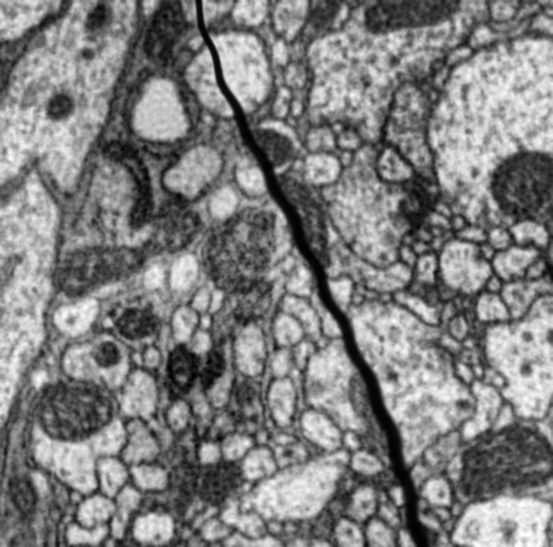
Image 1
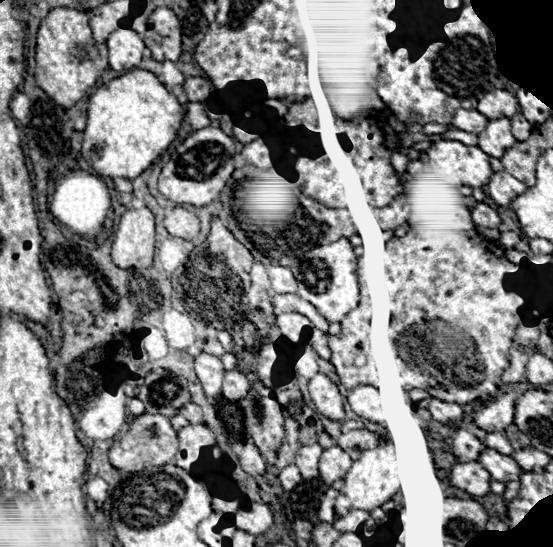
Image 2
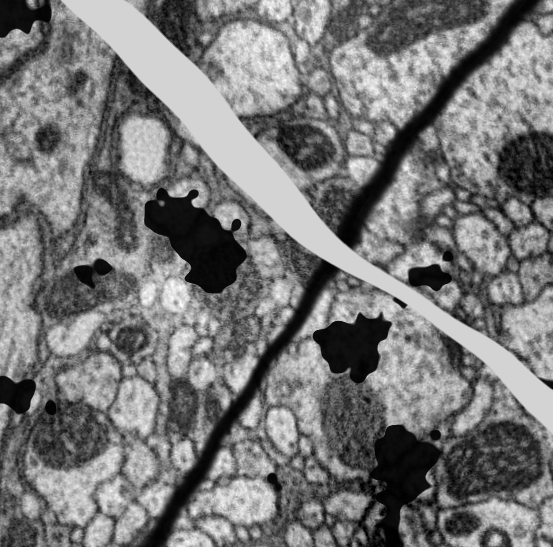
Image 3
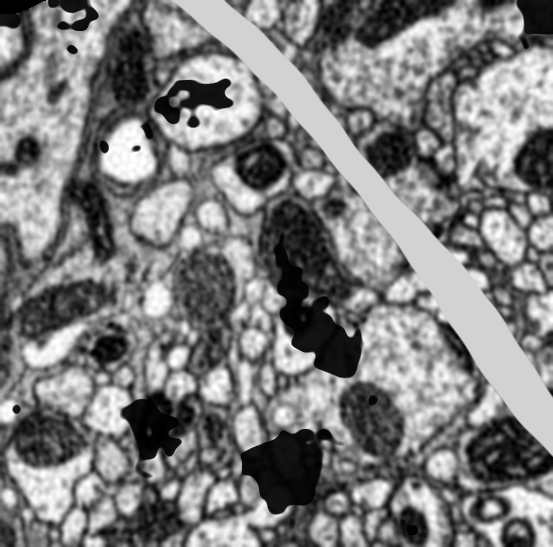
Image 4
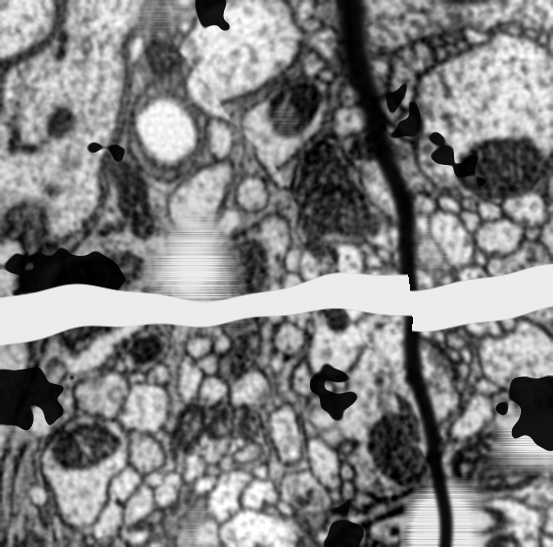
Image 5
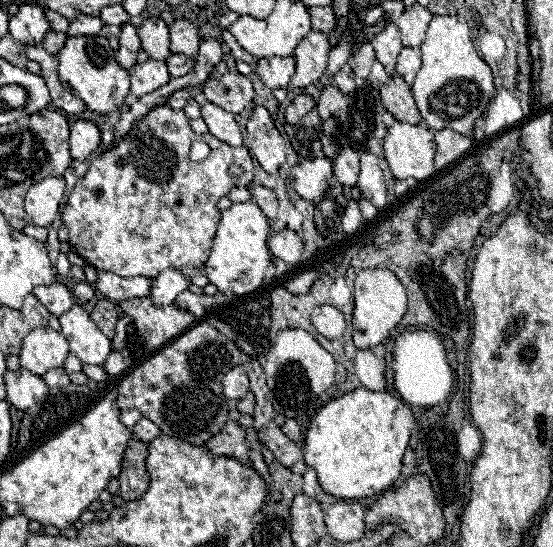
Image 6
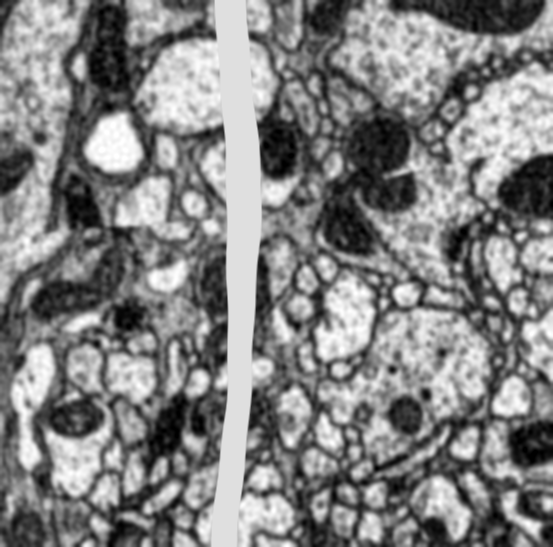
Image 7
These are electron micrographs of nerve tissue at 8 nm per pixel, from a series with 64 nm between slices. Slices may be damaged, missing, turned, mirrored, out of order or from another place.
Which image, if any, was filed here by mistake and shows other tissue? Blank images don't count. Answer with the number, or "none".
none

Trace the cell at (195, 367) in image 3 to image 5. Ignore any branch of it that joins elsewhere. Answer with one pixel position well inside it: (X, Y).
(215, 389)

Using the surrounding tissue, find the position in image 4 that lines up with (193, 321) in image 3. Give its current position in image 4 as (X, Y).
(174, 327)

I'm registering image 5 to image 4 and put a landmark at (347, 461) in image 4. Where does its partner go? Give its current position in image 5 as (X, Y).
(369, 496)

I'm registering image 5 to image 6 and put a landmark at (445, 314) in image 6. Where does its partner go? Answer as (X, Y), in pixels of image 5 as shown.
(131, 184)

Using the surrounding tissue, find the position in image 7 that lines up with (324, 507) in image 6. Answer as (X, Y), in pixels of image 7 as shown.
(271, 32)

